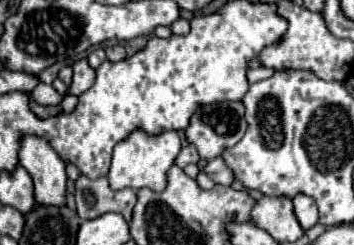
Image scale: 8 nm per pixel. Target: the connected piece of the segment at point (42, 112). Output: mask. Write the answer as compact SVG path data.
M28 95L28 103L30 103L32 113L34 113L38 119L48 119L48 117L52 117L52 115L62 113L62 107L42 107L42 105L38 105L30 95Z

